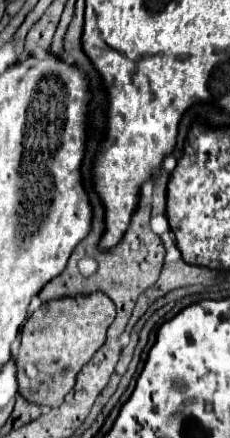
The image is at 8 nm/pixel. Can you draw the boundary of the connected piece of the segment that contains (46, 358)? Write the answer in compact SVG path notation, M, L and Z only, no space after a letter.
M102 293L66 295L42 303L24 323L20 333L20 349L16 355L18 391L32 403L60 407L66 393L74 387L78 371L104 343L114 315L116 307L110 303L108 295Z

